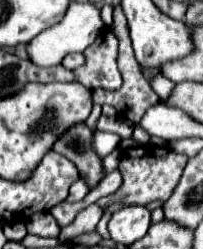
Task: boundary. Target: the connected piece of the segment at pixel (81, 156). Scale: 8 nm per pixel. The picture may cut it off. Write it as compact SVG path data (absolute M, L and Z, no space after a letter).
M77 124L69 132L65 132L55 142L53 150L69 158L79 168L79 172L87 178L89 188L97 186L103 178L101 158L91 150L91 130L85 124Z

